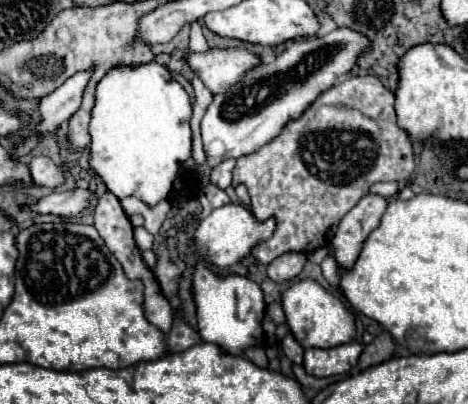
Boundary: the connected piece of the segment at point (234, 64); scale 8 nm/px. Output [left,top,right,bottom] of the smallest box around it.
[187,48,259,94]

